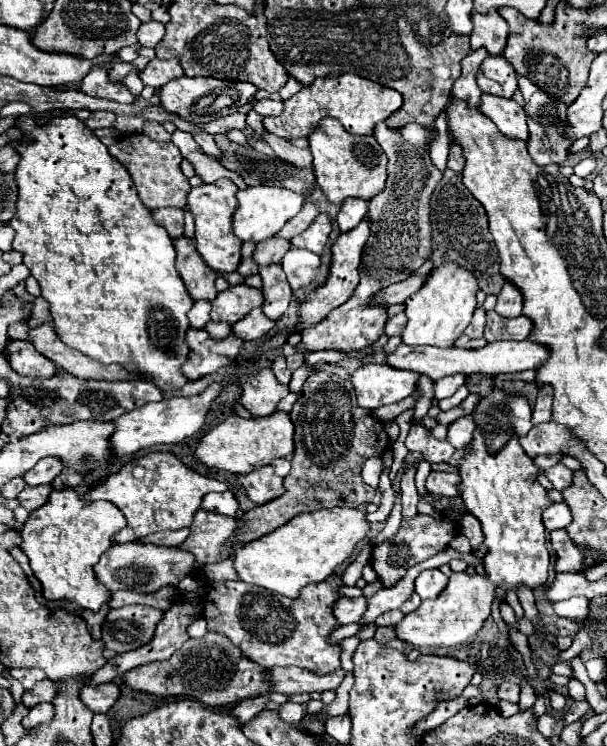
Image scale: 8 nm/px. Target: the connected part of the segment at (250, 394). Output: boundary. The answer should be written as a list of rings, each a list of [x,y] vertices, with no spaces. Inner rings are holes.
[[[263,368],[243,384],[239,402],[253,416],[269,416],[275,412],[279,400],[285,398],[287,394],[289,394],[289,388],[277,382],[271,368]]]

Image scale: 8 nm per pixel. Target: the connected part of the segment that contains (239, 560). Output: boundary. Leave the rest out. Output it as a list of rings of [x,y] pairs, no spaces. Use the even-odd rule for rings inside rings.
[[[331,508],[331,510],[317,510],[317,512],[307,512],[301,514],[293,520],[289,520],[287,524],[279,526],[277,530],[273,530],[271,534],[257,538],[253,542],[249,542],[247,546],[243,546],[237,554],[235,554],[235,570],[239,574],[239,578],[243,582],[249,584],[257,584],[263,586],[267,590],[273,590],[277,594],[283,594],[287,598],[297,598],[299,590],[307,584],[317,584],[327,580],[347,558],[351,558],[351,554],[355,552],[355,546],[369,534],[371,526],[365,518],[365,512],[357,510],[357,508]]]

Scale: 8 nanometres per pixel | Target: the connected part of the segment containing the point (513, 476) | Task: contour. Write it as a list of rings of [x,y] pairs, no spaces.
[[[495,390],[493,394],[481,398],[479,406],[475,408],[475,412],[473,412],[471,416],[473,416],[475,422],[477,422],[477,430],[475,430],[475,436],[473,436],[473,442],[471,442],[471,448],[473,448],[471,454],[459,464],[459,476],[461,476],[461,498],[463,498],[463,504],[465,504],[467,512],[473,514],[473,516],[481,522],[481,526],[483,526],[483,534],[485,534],[483,546],[487,548],[487,552],[485,552],[485,556],[483,556],[485,574],[487,574],[487,580],[495,586],[495,598],[503,598],[501,602],[505,602],[505,596],[507,596],[509,592],[517,592],[521,586],[527,586],[527,588],[531,588],[531,590],[535,592],[537,588],[543,588],[545,582],[547,582],[547,568],[549,568],[549,562],[551,562],[551,554],[549,554],[549,550],[547,550],[547,546],[545,546],[547,540],[545,540],[545,526],[543,526],[543,522],[541,522],[541,514],[543,514],[545,508],[551,506],[551,500],[547,498],[545,488],[537,484],[537,472],[539,472],[539,470],[533,466],[533,460],[525,454],[525,450],[521,450],[521,444],[519,444],[519,436],[527,434],[529,428],[531,428],[531,406],[527,404],[525,396],[521,396],[521,394],[505,394],[505,392],[501,392],[501,390]]]

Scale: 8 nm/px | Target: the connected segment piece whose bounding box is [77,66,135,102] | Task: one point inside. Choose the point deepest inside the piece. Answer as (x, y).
(96, 83)

